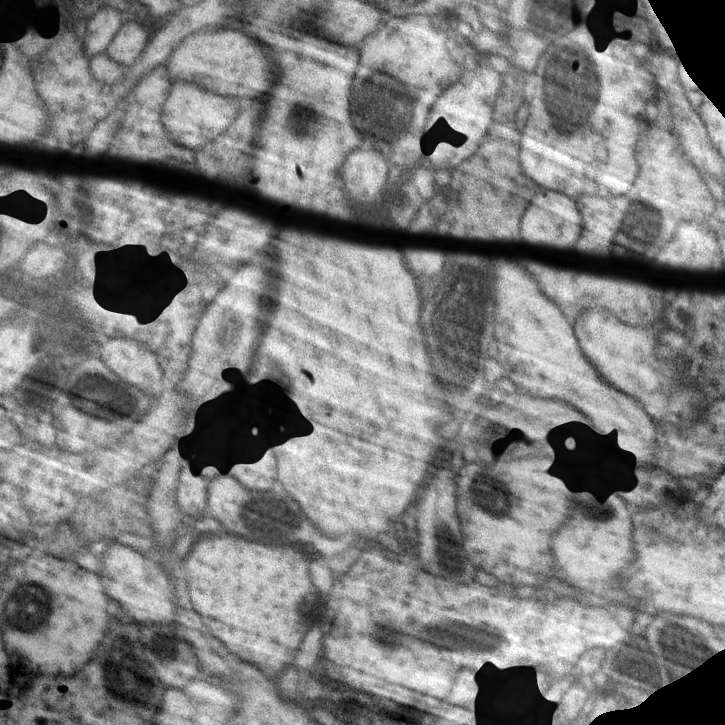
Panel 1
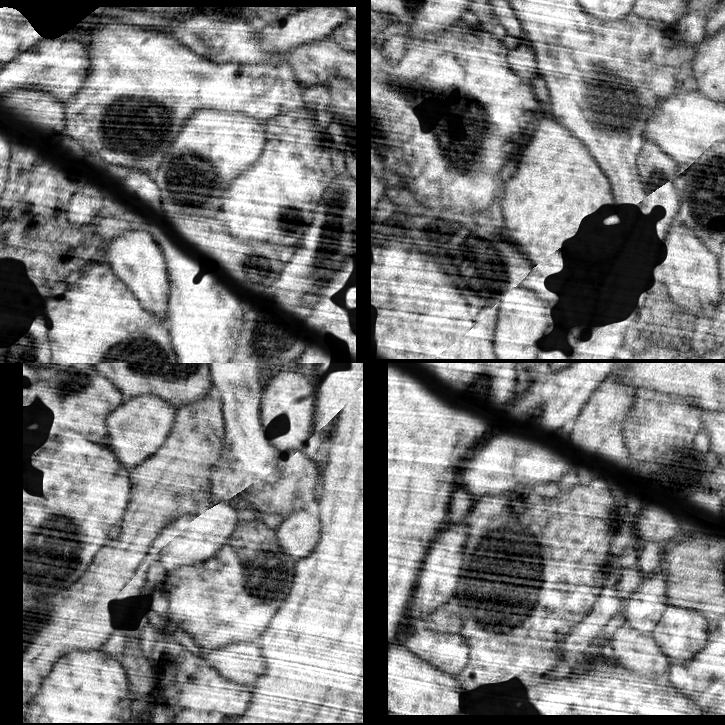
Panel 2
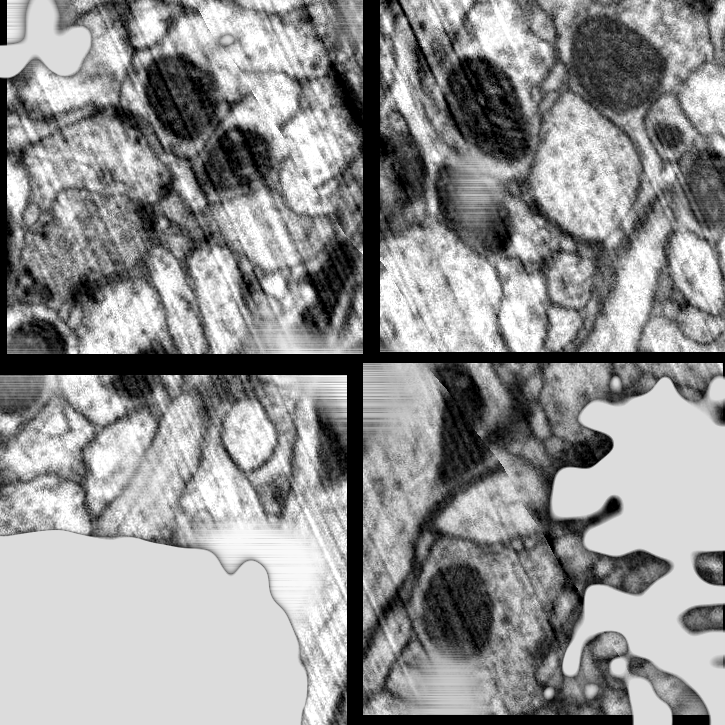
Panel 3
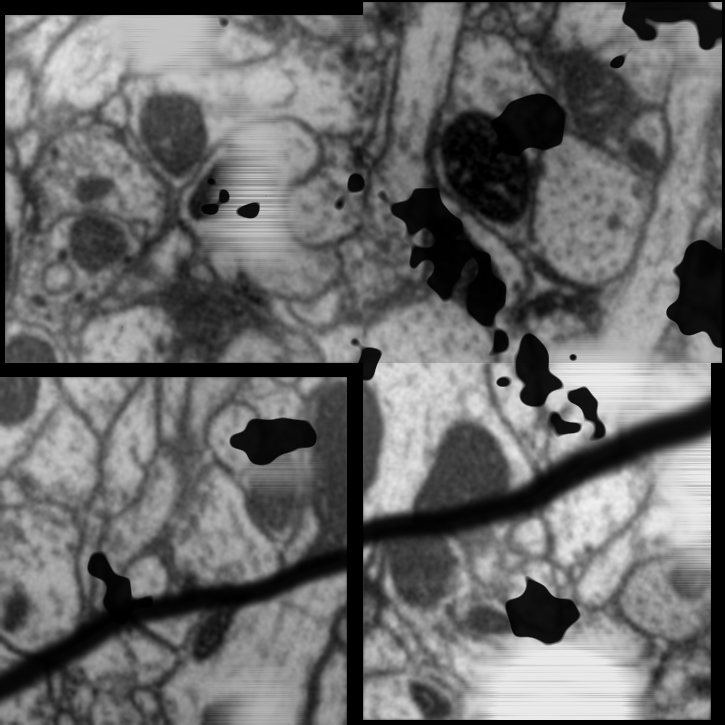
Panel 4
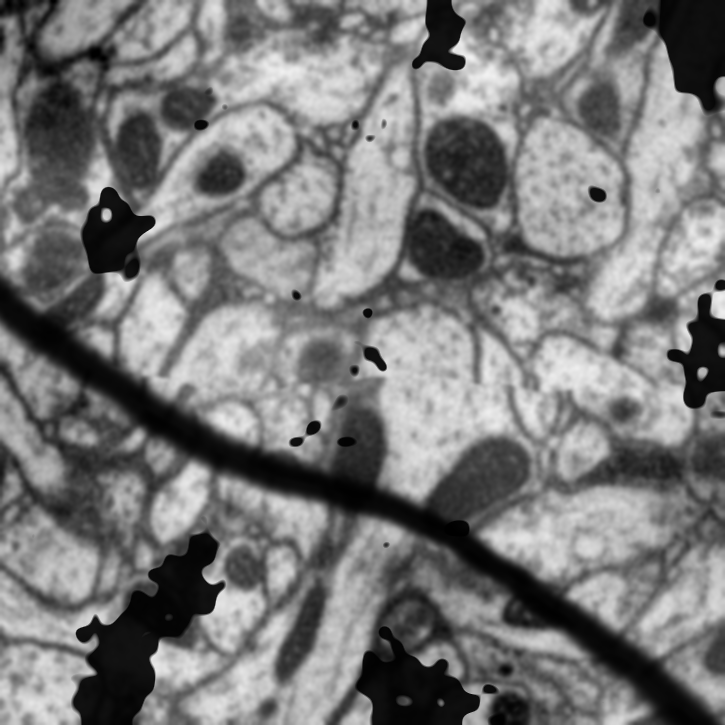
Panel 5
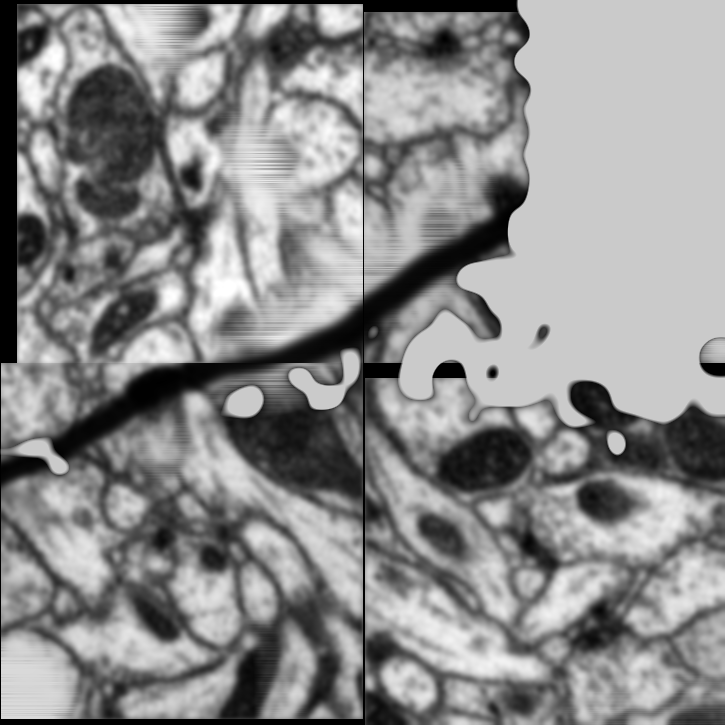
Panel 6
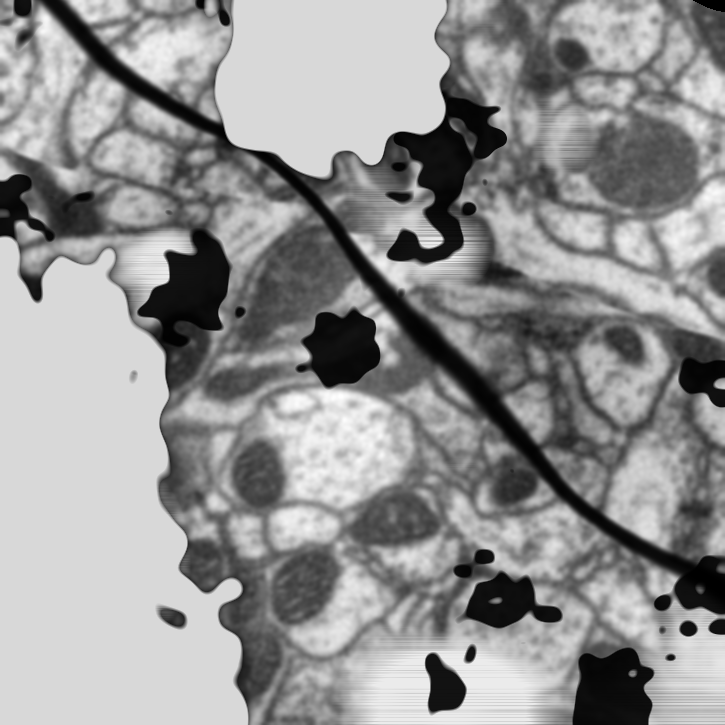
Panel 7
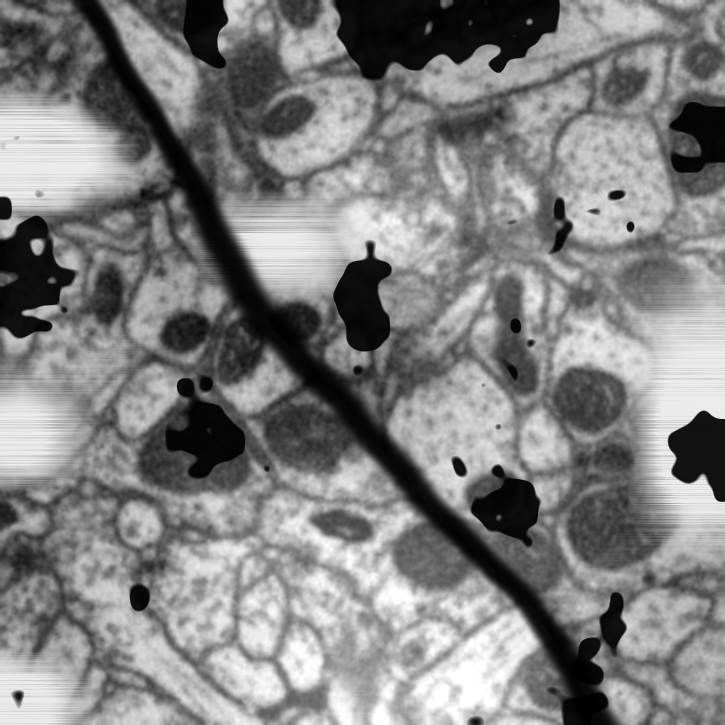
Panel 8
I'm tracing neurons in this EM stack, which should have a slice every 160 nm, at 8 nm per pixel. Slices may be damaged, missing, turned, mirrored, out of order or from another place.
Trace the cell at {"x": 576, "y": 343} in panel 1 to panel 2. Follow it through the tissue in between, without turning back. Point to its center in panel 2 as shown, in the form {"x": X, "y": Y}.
{"x": 202, "y": 316}

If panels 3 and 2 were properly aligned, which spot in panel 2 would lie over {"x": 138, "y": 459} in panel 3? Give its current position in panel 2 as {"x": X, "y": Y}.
{"x": 165, "y": 429}

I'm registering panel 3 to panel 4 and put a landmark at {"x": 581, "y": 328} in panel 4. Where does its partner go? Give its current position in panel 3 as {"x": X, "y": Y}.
{"x": 583, "y": 274}

